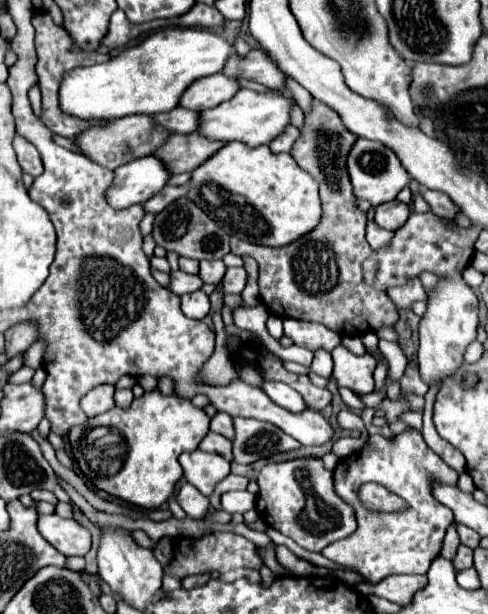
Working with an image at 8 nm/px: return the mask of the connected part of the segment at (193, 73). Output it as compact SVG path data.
M166 27L106 63L66 71L58 91L60 109L86 121L166 113L178 105L180 95L192 81L222 71L230 53L232 47L212 31Z

